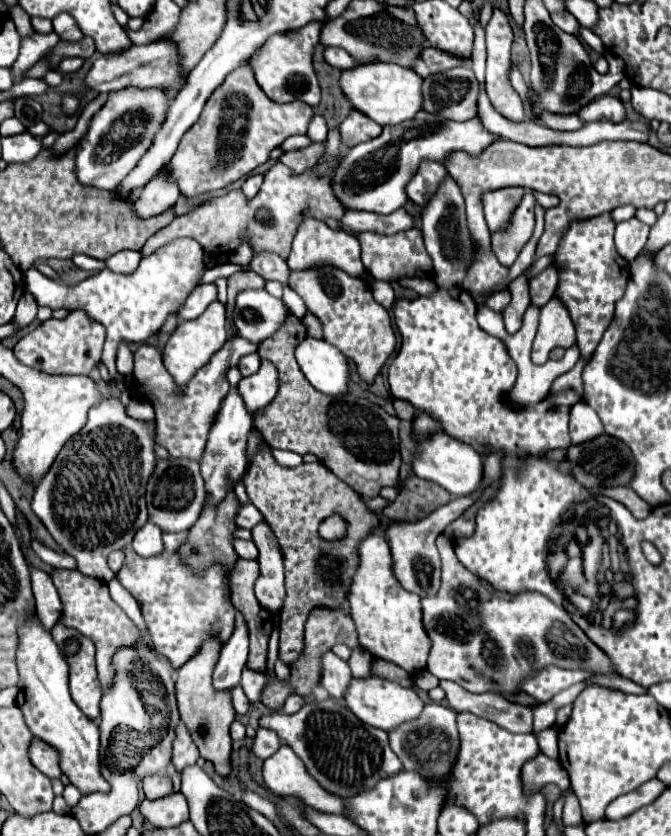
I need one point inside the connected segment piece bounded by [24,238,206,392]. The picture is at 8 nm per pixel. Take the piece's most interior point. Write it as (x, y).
(131, 308)

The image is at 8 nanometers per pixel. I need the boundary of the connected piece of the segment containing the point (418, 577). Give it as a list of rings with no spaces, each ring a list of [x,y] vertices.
[[[490,454],[484,458],[484,478],[482,478],[482,488],[478,488],[478,492],[474,492],[474,496],[458,496],[452,498],[448,504],[440,506],[436,512],[432,512],[430,516],[426,516],[426,520],[416,520],[416,522],[400,522],[394,520],[386,526],[386,540],[390,544],[390,552],[392,552],[392,570],[396,580],[402,584],[404,590],[418,594],[420,598],[424,596],[434,596],[440,588],[440,556],[436,550],[436,536],[444,532],[444,528],[448,524],[452,524],[458,516],[462,516],[484,492],[484,488],[488,488],[490,484],[494,486],[500,480],[500,460],[502,456],[498,454]]]

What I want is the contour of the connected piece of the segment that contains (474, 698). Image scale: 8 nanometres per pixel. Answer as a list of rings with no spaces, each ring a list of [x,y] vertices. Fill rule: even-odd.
[[[442,680],[440,688],[456,712],[472,712],[510,732],[532,732],[532,710],[526,706],[512,704],[498,694],[470,694],[448,680]]]

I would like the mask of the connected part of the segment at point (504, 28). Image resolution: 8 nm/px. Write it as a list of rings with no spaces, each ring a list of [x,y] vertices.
[[[494,10],[492,12],[492,18],[490,22],[486,24],[486,48],[488,48],[488,68],[486,68],[486,92],[488,92],[488,98],[492,102],[492,106],[506,118],[510,120],[518,120],[522,122],[524,120],[524,108],[522,108],[522,100],[520,96],[514,92],[514,88],[510,86],[510,46],[512,46],[512,40],[514,40],[514,32],[512,32],[512,24],[510,24],[510,18],[506,16],[506,12],[502,10]]]

